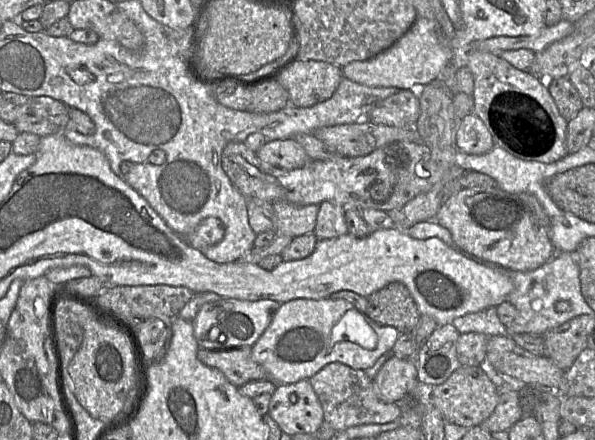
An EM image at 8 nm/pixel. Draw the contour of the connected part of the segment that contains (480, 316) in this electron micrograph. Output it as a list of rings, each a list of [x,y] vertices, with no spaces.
[[[495,307],[455,318],[452,323],[460,334],[480,333],[487,336],[507,336],[506,327],[500,321]]]

